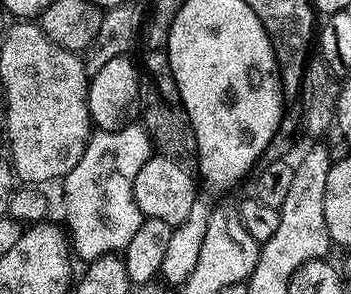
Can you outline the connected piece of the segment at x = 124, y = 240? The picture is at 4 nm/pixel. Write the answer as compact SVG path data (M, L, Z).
M138 122L115 132L95 131L86 141L86 149L80 162L72 166L72 170L60 184L62 196L66 199L66 224L70 227L68 236L72 241L73 255L77 259L79 256L85 262L93 262L101 260L103 256L121 253L128 246L132 234L140 230L144 217L134 202L134 183L136 174L140 174L140 166L144 166L144 162L148 162L151 155L150 135Z

